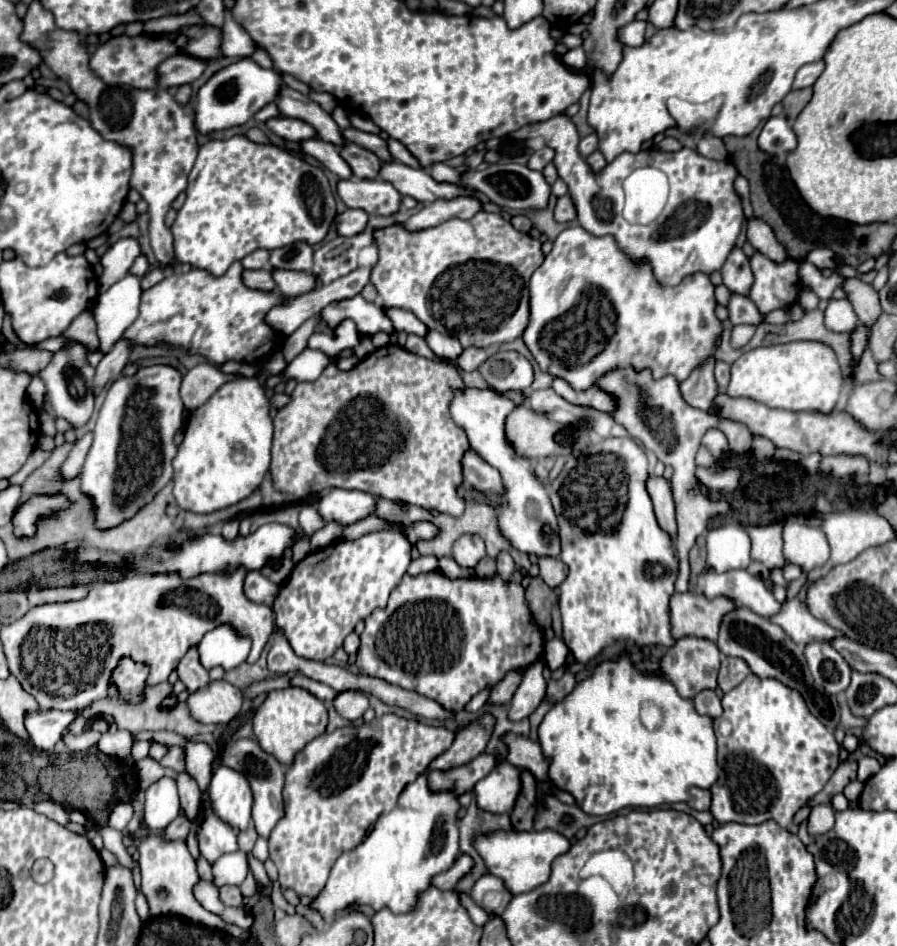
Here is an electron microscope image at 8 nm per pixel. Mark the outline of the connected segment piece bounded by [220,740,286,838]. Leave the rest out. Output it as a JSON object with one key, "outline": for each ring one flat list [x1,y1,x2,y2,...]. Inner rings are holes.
{"outline":[[236,740,234,744,226,744,222,748,220,762,224,766,230,766,234,770,240,770,250,780,250,786,252,786,252,792,254,792,252,820,256,824,256,832,262,838,268,838,272,834,274,826,278,824,278,820,284,816,284,798,282,798,284,778,286,778,284,766,276,758,272,758,272,754,264,752,256,740]]}

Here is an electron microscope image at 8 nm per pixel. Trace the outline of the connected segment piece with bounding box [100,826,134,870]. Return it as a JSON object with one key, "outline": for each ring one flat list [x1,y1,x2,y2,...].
{"outline":[[104,826,104,828,100,828,100,836,104,838,104,848,110,850,110,852,114,852,120,858,120,862,122,862,124,868,132,870,134,868,134,858,128,856,128,852,126,852,126,846,122,842,124,840,122,838,122,832,120,830,114,830,110,826]]}

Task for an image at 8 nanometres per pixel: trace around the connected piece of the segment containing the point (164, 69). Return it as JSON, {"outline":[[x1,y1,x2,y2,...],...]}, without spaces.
{"outline":[[174,54,172,58,164,60,158,68,160,72,160,86,170,88,170,86,182,86,182,84,192,84,200,74,206,70,208,60,196,58,190,54]]}

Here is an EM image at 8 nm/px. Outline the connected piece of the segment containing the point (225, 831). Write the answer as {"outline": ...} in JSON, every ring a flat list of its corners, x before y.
{"outline":[[206,814,198,834,198,842,202,858,214,864,220,856,238,850,238,832,230,824,222,822,216,814]]}

